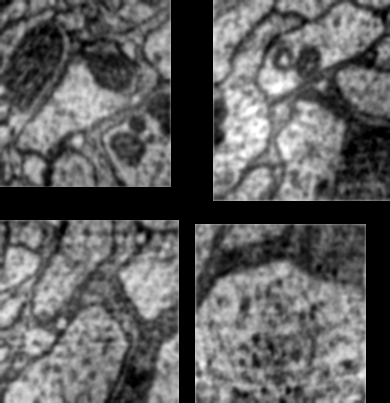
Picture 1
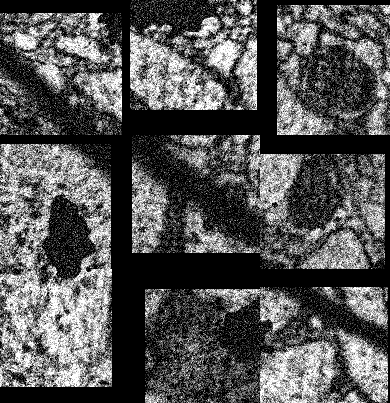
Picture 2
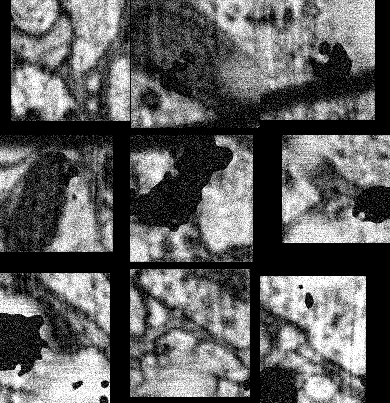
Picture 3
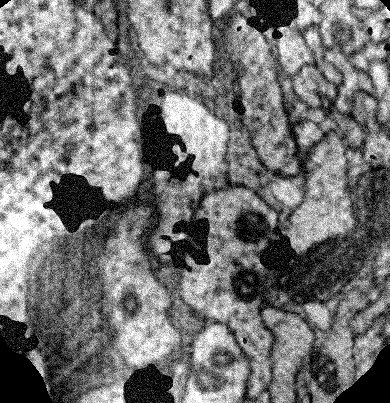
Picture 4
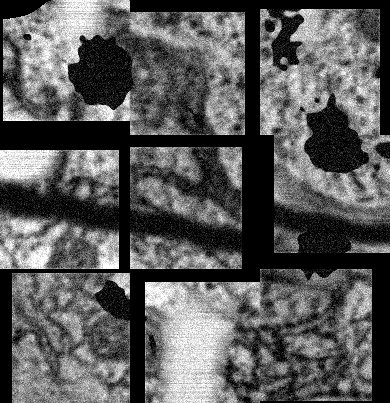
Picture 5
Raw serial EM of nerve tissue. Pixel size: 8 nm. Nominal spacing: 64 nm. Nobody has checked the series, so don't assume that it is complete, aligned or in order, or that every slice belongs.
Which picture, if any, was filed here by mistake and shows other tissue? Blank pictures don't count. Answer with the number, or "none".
none

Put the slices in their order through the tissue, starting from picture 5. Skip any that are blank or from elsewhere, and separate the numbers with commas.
5, 1, 2, 4, 3

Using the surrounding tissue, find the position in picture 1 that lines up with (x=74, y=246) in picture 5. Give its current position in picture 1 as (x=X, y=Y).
(x=126, y=78)

